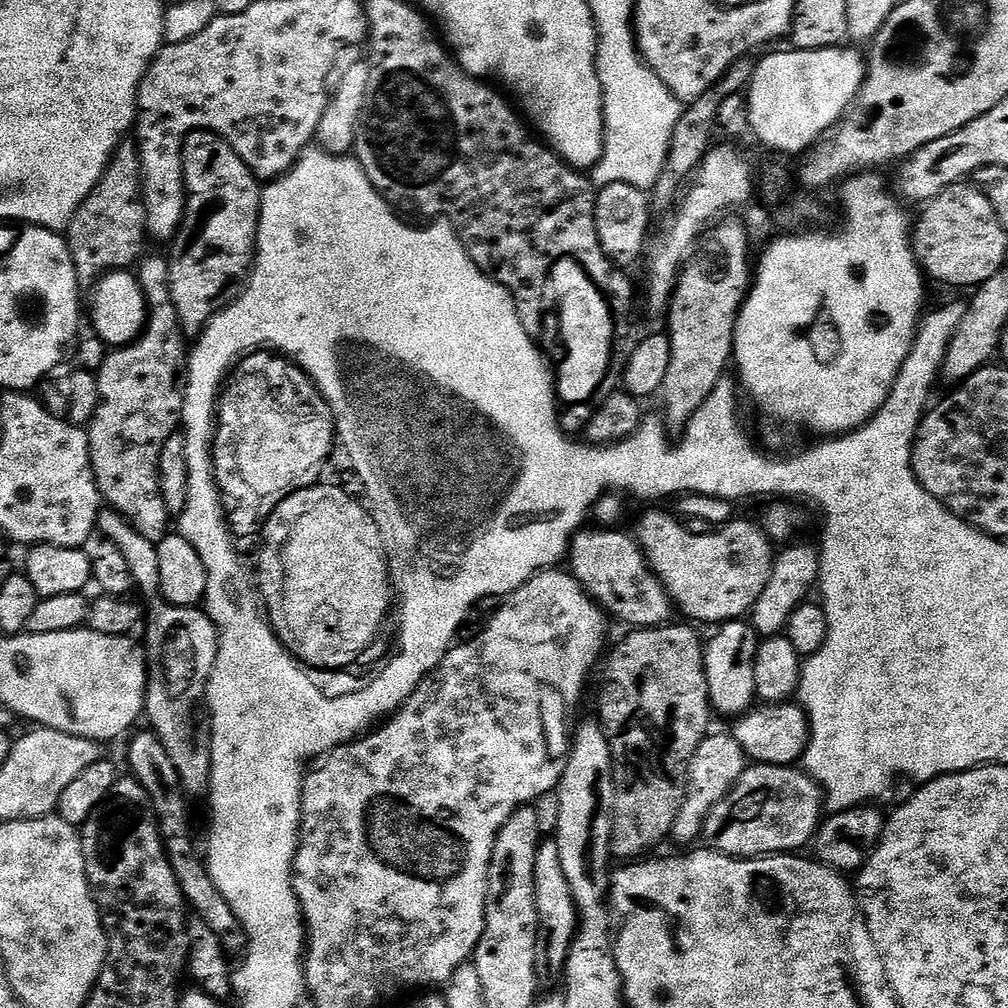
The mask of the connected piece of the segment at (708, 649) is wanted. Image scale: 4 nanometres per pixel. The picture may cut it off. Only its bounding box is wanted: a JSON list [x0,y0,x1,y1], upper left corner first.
[704,619,761,718]

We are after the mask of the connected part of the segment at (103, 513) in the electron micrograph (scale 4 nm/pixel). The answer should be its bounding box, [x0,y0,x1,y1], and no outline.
[97,509,220,797]

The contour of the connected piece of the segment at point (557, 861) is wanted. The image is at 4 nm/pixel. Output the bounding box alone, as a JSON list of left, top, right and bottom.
[534,839,580,985]

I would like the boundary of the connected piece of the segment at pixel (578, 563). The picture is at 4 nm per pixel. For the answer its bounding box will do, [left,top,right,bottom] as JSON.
[567,526,674,629]

